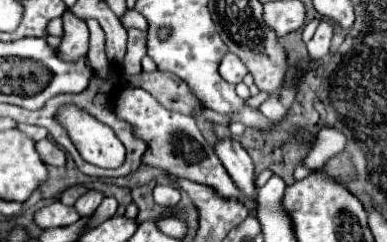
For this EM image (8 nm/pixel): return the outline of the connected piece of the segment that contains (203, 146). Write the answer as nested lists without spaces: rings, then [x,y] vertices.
[[[123,88],[119,94],[113,104],[113,112],[121,120],[127,120],[133,126],[135,134],[147,142],[147,152],[143,154],[143,164],[157,166],[157,168],[163,168],[167,174],[205,184],[205,186],[217,190],[217,194],[221,198],[237,200],[237,202],[245,204],[245,208],[257,210],[257,200],[249,198],[245,192],[241,192],[235,186],[235,182],[229,178],[227,170],[215,156],[213,146],[207,144],[205,138],[201,136],[201,132],[195,124],[195,118],[163,108],[161,104],[155,102],[155,98],[149,92],[145,92],[141,88]]]

